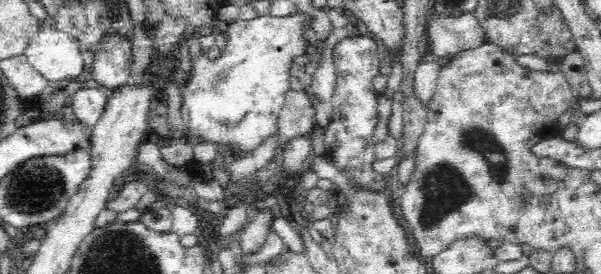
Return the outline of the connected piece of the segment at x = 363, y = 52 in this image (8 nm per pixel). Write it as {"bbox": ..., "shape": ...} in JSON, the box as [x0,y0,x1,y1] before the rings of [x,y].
{"bbox":[323,36,389,195],"shape":[[[351,36],[349,39],[345,39],[345,41],[337,42],[337,45],[333,47],[333,61],[335,64],[335,70],[337,70],[337,79],[336,85],[334,87],[334,92],[332,95],[333,99],[333,110],[330,125],[325,128],[325,154],[323,155],[324,163],[331,169],[336,169],[339,171],[341,176],[347,178],[348,184],[351,185],[351,188],[355,188],[357,192],[371,192],[373,194],[385,194],[389,195],[387,192],[387,181],[385,181],[385,175],[381,175],[381,173],[377,173],[375,169],[373,169],[373,163],[377,160],[376,157],[376,139],[375,135],[375,126],[379,120],[379,112],[377,111],[377,99],[379,94],[374,90],[374,85],[372,84],[373,78],[379,74],[379,69],[381,69],[381,58],[379,59],[380,54],[379,45],[377,45],[377,41],[375,38],[371,38],[368,36]]]}

